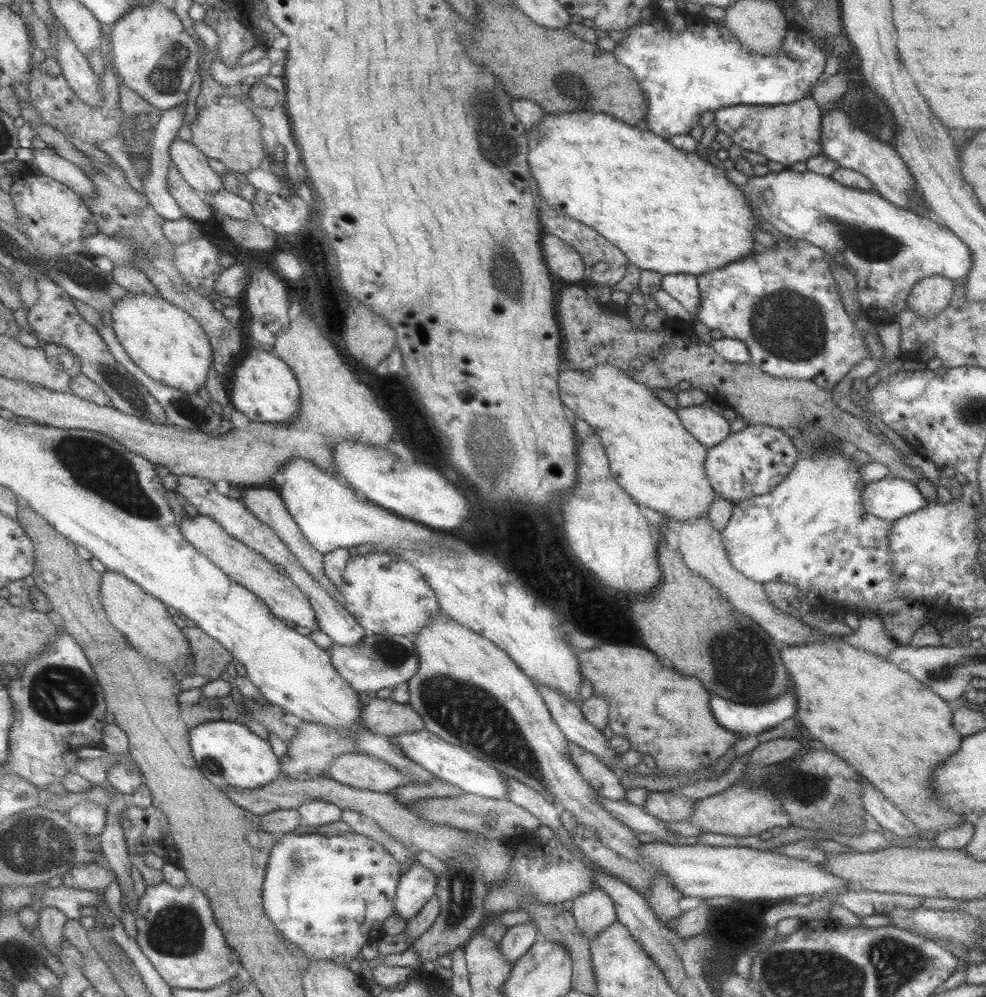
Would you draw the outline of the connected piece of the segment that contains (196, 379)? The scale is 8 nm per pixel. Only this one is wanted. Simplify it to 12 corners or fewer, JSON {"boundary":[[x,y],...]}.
{"boundary":[[127,291],[110,327],[144,374],[204,394],[212,358],[199,323]]}

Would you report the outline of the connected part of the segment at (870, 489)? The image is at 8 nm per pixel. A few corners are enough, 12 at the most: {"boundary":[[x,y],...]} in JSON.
{"boundary":[[885,476],[863,487],[867,515],[894,521],[928,502],[913,483]]}

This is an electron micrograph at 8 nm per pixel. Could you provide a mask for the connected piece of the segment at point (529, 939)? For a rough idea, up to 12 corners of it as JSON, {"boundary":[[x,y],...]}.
{"boundary":[[533,923],[507,927],[498,940],[503,958],[514,962],[535,943]]}

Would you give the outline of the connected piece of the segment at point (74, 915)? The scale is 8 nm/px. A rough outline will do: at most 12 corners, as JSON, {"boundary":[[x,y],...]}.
{"boundary":[[47,887],[41,906],[78,920],[83,906],[105,905],[103,891]]}

